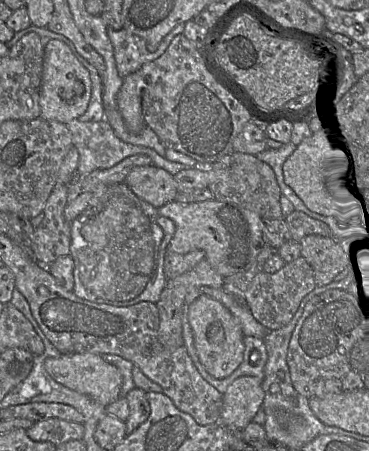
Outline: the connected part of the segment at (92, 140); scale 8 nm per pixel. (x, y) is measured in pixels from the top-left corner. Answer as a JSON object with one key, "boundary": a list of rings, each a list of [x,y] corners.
{"boundary":[[[73,119],[66,125],[71,132],[73,146],[76,147],[79,154],[77,176],[86,176],[97,169],[109,169],[120,163],[123,159],[137,154],[148,155],[151,158],[153,165],[165,169],[172,175],[188,168],[186,165],[167,160],[165,157],[160,156],[152,148],[122,141],[116,136],[114,130],[106,120],[98,122],[81,122],[78,119]]]}

